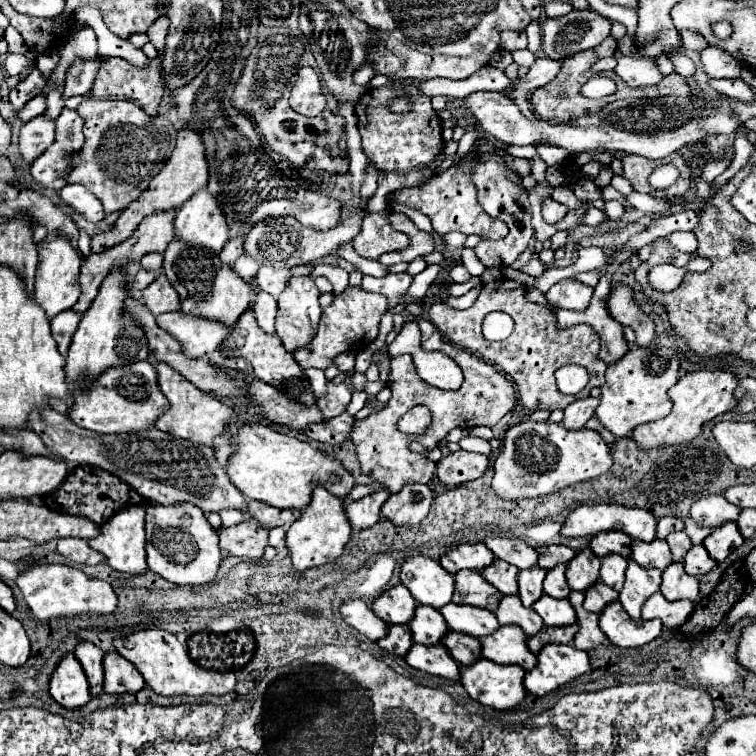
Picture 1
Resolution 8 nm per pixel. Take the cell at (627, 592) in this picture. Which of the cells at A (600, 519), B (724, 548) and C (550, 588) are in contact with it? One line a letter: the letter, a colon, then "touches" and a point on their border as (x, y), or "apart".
A: apart
B: apart
C: apart

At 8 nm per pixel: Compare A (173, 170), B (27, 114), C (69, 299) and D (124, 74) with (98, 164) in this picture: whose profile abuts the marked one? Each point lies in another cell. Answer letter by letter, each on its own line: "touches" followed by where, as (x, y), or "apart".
A: touches (155, 174)
B: apart
C: apart
D: touches (126, 99)

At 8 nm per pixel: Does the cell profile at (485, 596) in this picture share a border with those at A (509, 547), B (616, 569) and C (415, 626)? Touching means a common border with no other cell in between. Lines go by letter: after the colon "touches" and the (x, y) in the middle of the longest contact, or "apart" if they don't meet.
A: apart
B: apart
C: apart

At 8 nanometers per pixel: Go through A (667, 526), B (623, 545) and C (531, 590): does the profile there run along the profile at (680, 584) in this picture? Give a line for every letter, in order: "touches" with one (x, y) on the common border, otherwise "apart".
A: apart
B: apart
C: apart

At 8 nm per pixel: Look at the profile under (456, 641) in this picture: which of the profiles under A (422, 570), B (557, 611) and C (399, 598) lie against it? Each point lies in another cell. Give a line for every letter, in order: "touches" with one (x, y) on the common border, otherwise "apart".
A: apart
B: apart
C: apart

